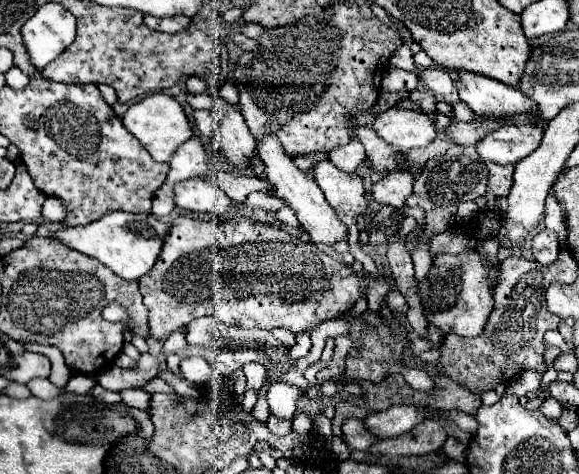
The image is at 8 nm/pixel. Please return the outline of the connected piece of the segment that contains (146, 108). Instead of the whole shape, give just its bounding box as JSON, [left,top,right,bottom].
[121,93,193,161]

